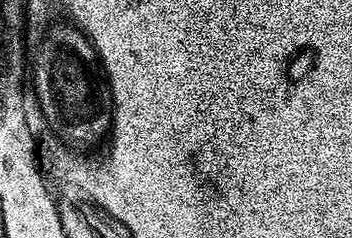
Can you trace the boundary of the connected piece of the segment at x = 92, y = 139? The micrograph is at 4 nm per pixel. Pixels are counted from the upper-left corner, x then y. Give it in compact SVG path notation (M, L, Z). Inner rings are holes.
M76 25L69 27L53 27L45 35L45 40L37 47L37 56L33 59L33 91L37 94L37 103L45 114L50 125L77 149L87 149L110 134L113 124L113 98L109 92L109 84L101 69L101 61L93 42L85 36L85 32Z

